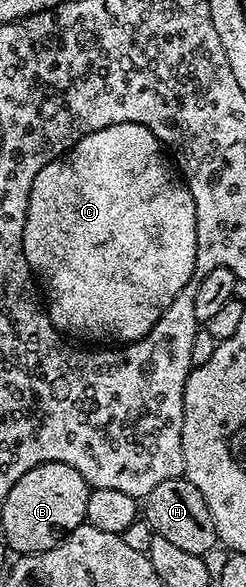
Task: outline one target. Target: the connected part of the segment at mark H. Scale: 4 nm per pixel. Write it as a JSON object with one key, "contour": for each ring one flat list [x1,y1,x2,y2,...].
{"contour":[[186,478,162,481,162,485,154,485,148,495,142,499,142,517,150,525,153,535,166,537,177,549,185,553,207,556,212,546,217,546,214,517,210,517,210,509,206,509,206,501,202,501,202,493,194,489,194,485]]}

